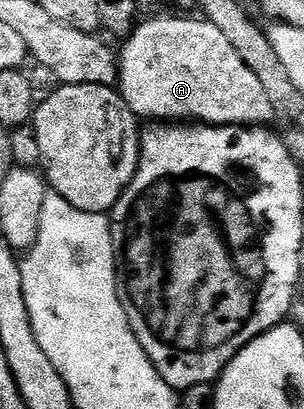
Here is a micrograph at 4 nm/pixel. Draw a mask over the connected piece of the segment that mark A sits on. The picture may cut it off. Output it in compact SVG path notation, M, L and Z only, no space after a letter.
M196 18L197 20L145 20L142 19L137 27L129 33L125 44L119 48L119 91L121 97L127 102L127 106L138 118L144 118L149 122L200 122L210 126L265 126L273 120L273 111L271 110L271 102L267 102L267 90L263 86L263 82L259 82L259 78L255 78L255 74L251 70L251 66L247 66L247 62L243 62L243 58L239 58L239 54L235 54L235 46L231 46L231 42L227 42L227 37L223 34L223 30L219 30L219 26L210 24L204 18Z

